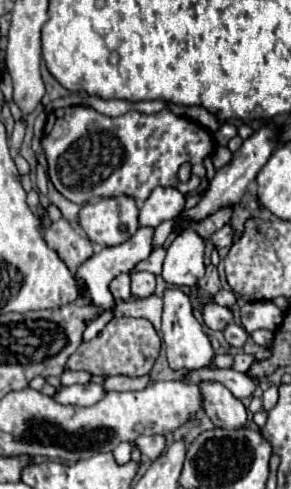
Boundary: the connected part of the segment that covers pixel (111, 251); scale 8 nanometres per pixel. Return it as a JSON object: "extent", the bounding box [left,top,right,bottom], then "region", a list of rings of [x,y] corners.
{"extent":[74,227,154,315],"region":[[[140,227],[138,233],[136,233],[134,237],[130,237],[126,243],[120,243],[120,245],[116,245],[116,247],[104,247],[100,253],[94,253],[88,261],[84,261],[84,263],[76,269],[74,279],[76,279],[76,281],[84,281],[84,285],[82,285],[82,289],[80,289],[80,291],[82,291],[82,299],[94,303],[94,305],[98,307],[98,315],[110,311],[112,305],[114,305],[114,297],[112,297],[112,293],[110,293],[110,289],[108,289],[108,287],[110,287],[110,281],[112,281],[114,277],[122,275],[122,273],[128,273],[136,263],[144,261],[144,259],[152,253],[152,233],[154,233],[154,229],[150,229],[150,227]]]}

